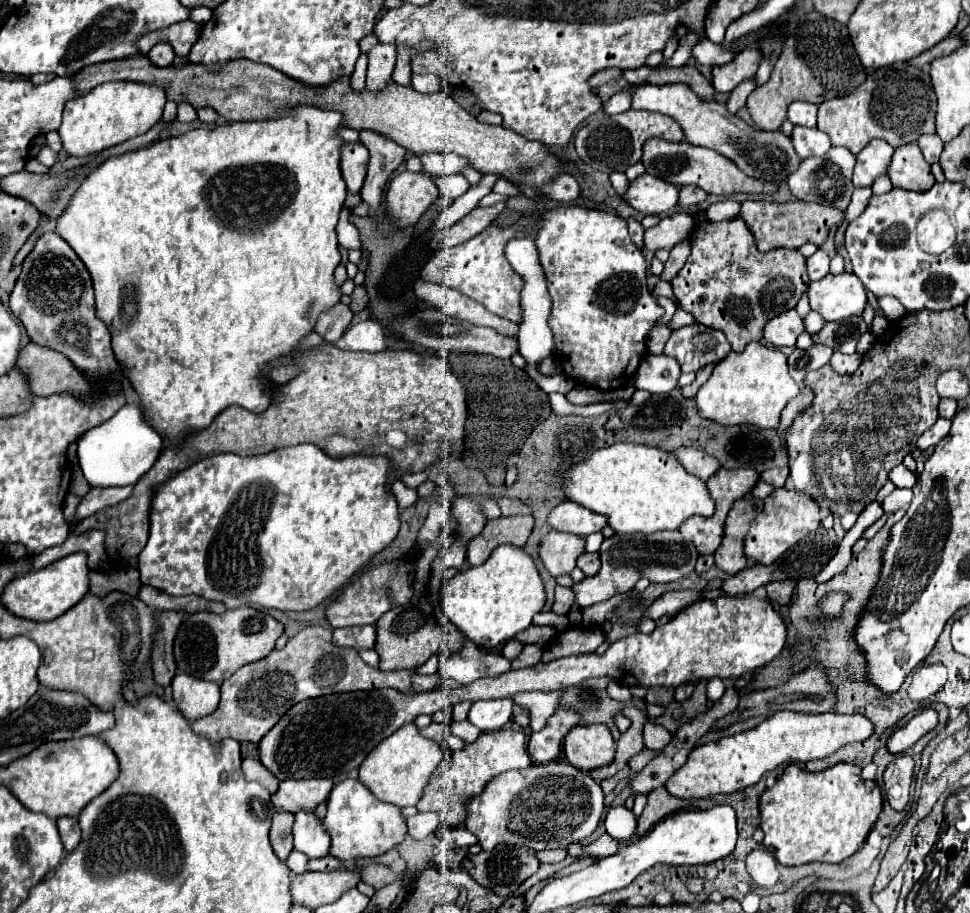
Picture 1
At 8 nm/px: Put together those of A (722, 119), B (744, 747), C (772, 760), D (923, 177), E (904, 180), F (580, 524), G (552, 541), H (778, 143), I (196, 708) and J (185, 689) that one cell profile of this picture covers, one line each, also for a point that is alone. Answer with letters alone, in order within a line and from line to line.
A H
B C
D E
F
G
I J

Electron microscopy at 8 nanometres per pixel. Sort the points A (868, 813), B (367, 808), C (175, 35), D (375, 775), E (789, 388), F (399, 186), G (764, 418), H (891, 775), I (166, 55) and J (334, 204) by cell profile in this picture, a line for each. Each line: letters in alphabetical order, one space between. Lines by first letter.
A
B
C
D
E G
F
H
I
J

